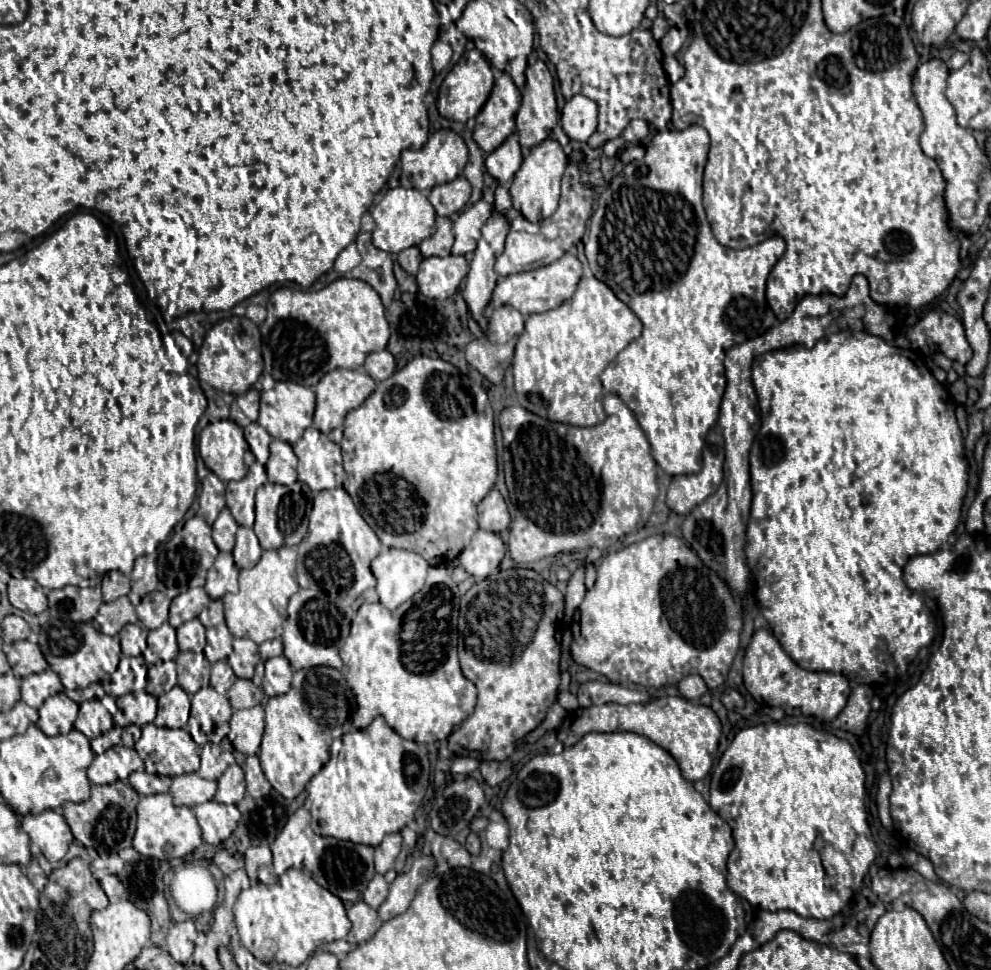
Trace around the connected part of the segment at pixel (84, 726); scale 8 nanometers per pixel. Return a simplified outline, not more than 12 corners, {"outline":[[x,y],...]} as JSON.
{"outline":[[98,699],[80,703],[74,729],[94,739],[114,727]]}

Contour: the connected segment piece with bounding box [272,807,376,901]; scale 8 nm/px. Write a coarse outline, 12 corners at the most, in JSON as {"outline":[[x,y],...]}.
{"outline":[[300,807],[272,843],[274,869],[308,871],[342,901],[376,873],[374,847],[316,835]]}

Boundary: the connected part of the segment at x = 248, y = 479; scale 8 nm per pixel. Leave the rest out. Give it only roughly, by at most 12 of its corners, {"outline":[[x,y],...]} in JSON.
{"outline":[[258,461],[248,475],[226,485],[234,521],[254,525],[254,493],[266,483]]}

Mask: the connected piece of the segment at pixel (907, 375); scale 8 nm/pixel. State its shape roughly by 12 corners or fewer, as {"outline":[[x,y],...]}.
{"outline":[[866,331],[756,357],[744,551],[808,671],[904,675],[950,393]]}

